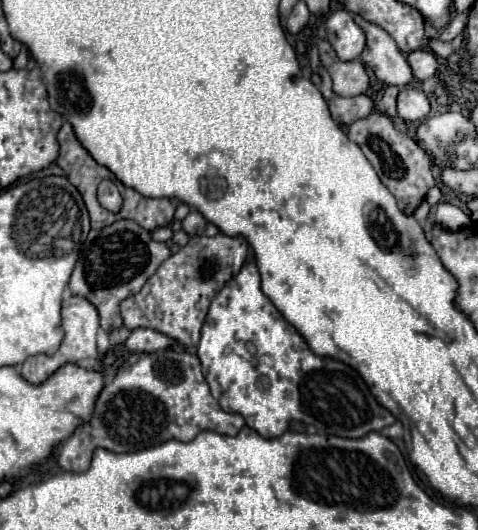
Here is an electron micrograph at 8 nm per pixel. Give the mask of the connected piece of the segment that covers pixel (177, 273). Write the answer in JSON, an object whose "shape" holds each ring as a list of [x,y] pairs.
{"shape":[[[222,232],[212,238],[208,238],[208,236],[190,238],[190,242],[184,248],[180,248],[176,254],[172,254],[170,258],[166,258],[160,264],[160,268],[154,272],[154,276],[144,284],[144,288],[138,294],[134,294],[122,302],[120,308],[122,308],[124,326],[130,330],[152,328],[152,330],[158,330],[158,332],[178,340],[184,346],[196,346],[200,342],[200,330],[206,320],[212,298],[234,274],[238,274],[238,270],[242,268],[242,264],[246,260],[246,252],[248,252],[248,244],[244,238],[230,238]]]}

